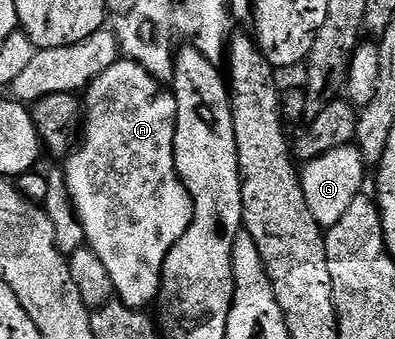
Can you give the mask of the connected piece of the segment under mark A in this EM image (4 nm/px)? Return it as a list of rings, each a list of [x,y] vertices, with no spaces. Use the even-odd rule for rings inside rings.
[[[121,59],[115,61],[110,67],[106,67],[106,71],[102,71],[102,75],[98,75],[98,79],[94,79],[88,84],[87,89],[82,93],[82,140],[77,144],[76,148],[68,154],[63,162],[64,178],[68,184],[70,191],[70,199],[74,203],[76,213],[80,216],[80,222],[84,228],[84,240],[87,248],[94,251],[94,255],[98,255],[98,259],[102,259],[106,271],[110,271],[110,279],[114,279],[114,287],[116,288],[115,296],[131,309],[141,311],[147,310],[148,304],[155,302],[160,296],[160,276],[164,270],[166,263],[166,255],[170,251],[170,247],[174,247],[174,243],[178,243],[178,239],[182,239],[182,235],[186,235],[186,231],[192,222],[192,200],[186,191],[186,187],[180,181],[180,176],[176,170],[174,163],[174,131],[176,130],[176,99],[171,92],[164,91],[160,93],[161,82],[152,76],[146,67],[140,63]]]

